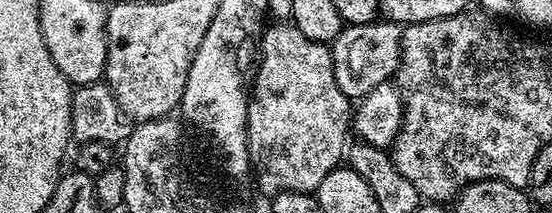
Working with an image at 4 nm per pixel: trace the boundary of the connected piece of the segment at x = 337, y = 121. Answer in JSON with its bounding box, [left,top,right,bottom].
[247,20,353,196]

